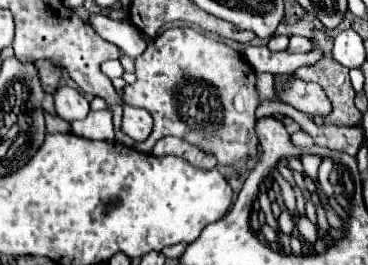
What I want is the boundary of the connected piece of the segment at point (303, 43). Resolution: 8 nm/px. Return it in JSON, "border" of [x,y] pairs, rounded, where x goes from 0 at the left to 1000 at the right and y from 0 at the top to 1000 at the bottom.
{"border":[[[813,132],[785,140],[780,200],[834,200],[834,192],[845,192],[845,155],[834,140],[813,140]]]}

